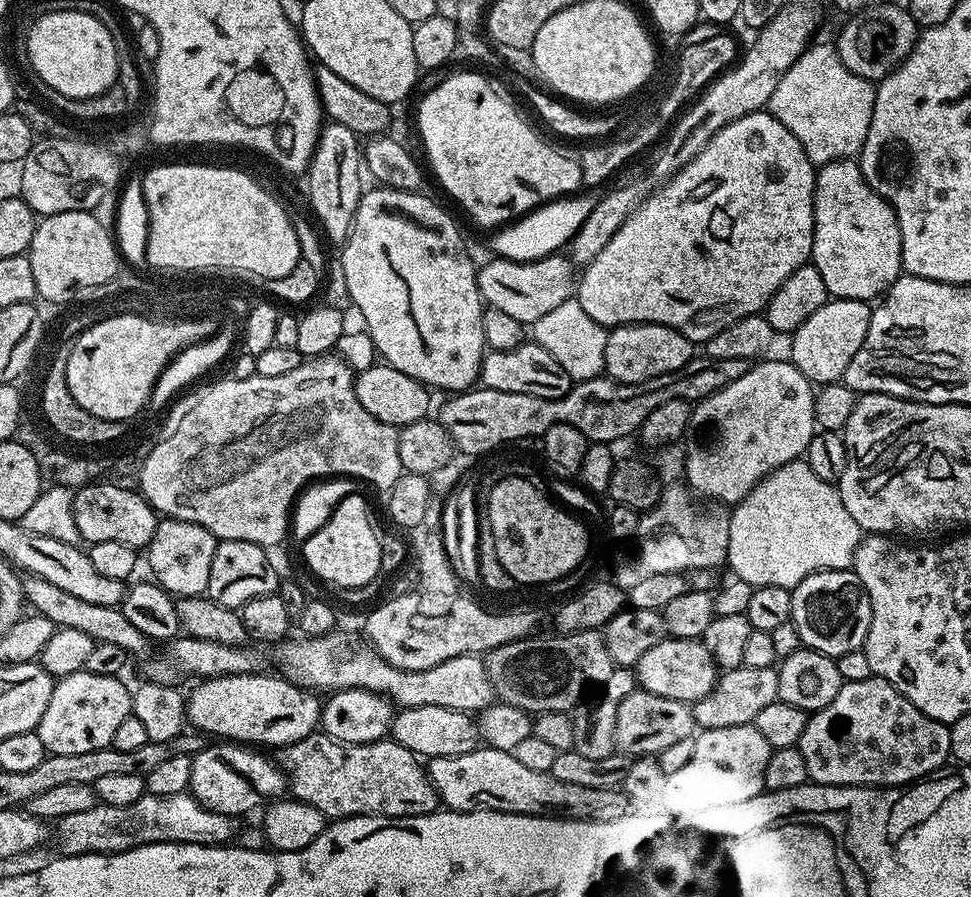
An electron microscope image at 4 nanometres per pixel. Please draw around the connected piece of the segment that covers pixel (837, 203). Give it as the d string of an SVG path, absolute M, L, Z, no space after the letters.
M855 159L816 168L811 263L822 274L829 297L841 300L875 301L902 274L902 234L894 210L864 181Z

